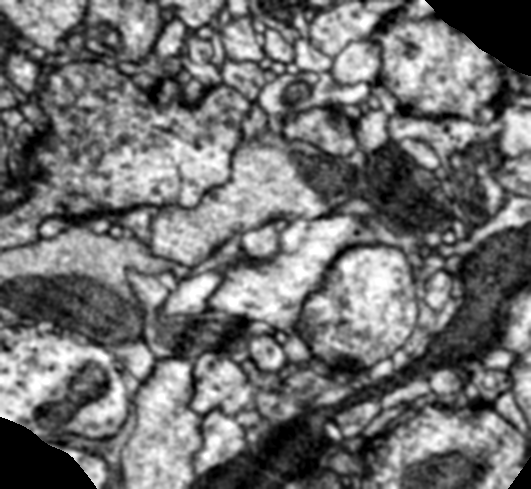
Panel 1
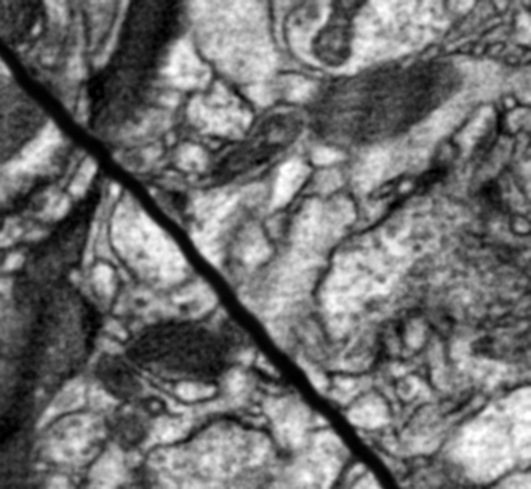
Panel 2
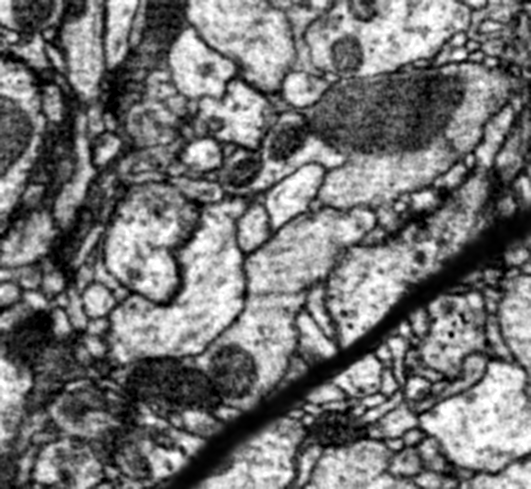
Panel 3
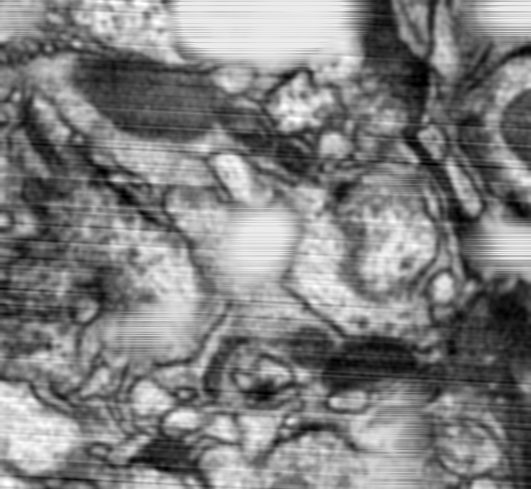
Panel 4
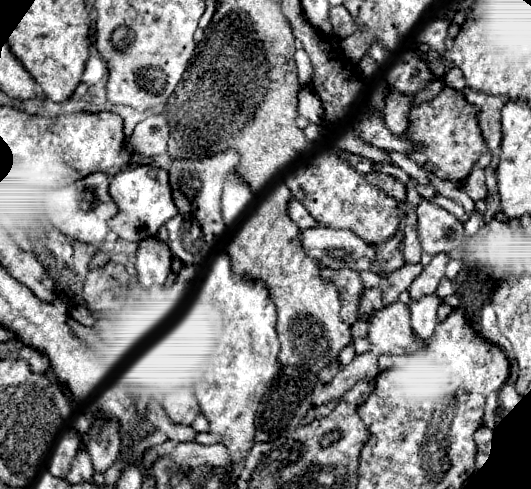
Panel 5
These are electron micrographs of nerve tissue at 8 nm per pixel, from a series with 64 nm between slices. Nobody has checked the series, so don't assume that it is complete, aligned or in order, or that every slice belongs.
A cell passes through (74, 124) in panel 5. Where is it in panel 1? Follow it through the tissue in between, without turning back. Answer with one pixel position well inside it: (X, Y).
(157, 464)

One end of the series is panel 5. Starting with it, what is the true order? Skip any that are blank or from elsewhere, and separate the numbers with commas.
5, 3, 4, 2, 1

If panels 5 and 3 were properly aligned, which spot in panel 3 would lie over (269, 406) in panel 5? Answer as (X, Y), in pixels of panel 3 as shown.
(148, 370)

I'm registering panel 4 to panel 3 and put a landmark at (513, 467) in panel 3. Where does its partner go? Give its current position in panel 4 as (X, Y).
(10, 475)

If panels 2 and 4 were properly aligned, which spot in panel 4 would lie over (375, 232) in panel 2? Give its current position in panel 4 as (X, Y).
(145, 223)

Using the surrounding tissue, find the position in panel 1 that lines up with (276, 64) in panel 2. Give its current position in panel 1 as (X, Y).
(148, 395)

